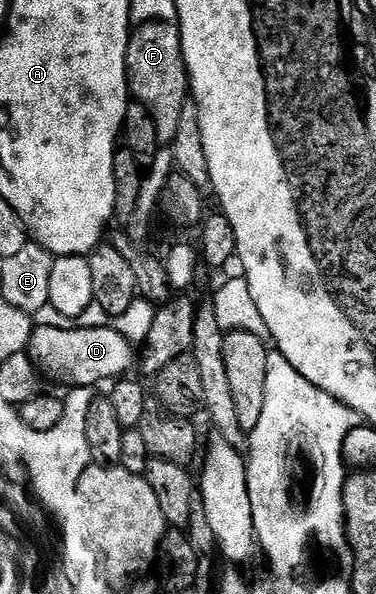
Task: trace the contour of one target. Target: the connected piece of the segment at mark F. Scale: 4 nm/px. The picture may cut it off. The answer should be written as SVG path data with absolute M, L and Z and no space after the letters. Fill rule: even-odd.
M175 22L141 23L131 32L128 40L128 89L131 98L146 105L150 117L154 117L161 144L175 144L176 134L182 125L182 111L190 101L188 66L184 63L184 40L181 39L180 28Z

